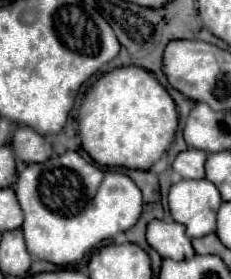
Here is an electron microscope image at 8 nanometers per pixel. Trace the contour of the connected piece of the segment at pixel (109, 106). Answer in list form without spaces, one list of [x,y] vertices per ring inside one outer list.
[[[118,67],[104,73],[78,111],[82,149],[104,167],[148,171],[170,147],[178,129],[176,103],[154,73],[140,67]]]

